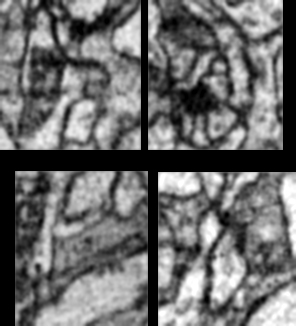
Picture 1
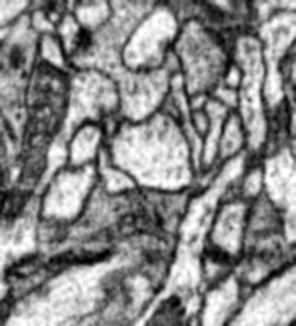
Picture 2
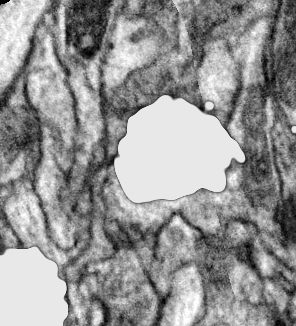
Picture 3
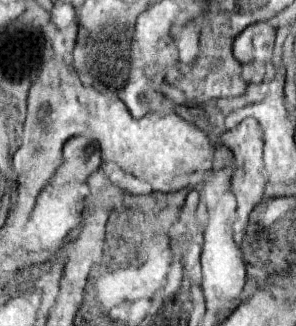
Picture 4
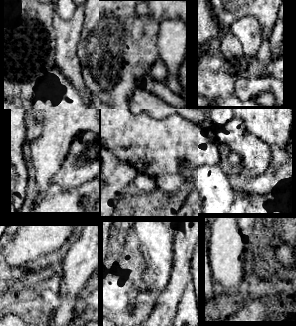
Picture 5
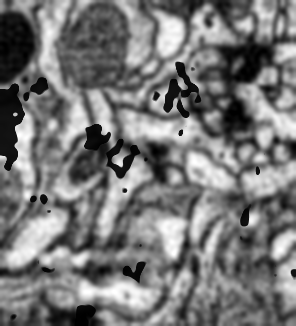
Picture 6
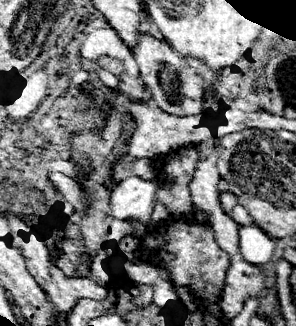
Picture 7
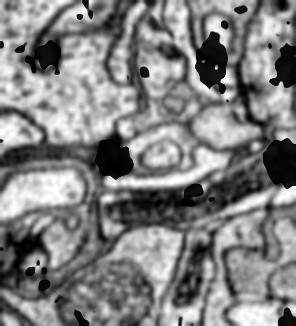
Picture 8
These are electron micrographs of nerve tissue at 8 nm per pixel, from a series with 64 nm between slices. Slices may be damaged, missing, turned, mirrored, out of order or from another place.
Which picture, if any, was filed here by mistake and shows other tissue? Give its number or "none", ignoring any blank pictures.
8

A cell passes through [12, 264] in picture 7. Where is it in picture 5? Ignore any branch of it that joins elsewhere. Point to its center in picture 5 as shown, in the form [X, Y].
[286, 254]

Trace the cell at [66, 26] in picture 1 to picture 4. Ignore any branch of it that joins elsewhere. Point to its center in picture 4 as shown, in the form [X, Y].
[64, 15]

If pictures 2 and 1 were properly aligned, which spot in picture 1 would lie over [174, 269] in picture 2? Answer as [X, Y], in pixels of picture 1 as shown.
[183, 278]

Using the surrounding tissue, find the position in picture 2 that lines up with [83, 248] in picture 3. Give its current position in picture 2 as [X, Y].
[235, 113]

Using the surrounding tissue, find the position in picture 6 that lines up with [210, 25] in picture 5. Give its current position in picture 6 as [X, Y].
[210, 29]

